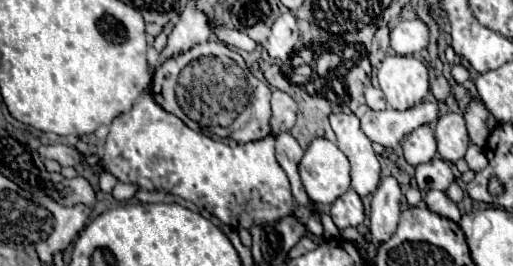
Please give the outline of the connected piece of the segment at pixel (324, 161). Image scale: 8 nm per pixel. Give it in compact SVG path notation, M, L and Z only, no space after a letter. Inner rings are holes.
M324 137L310 143L298 169L308 197L318 205L330 205L350 189L350 163L346 155Z

